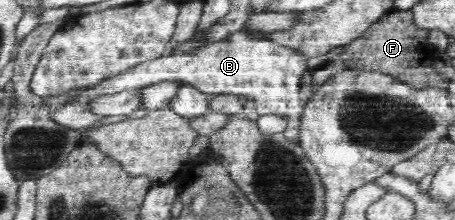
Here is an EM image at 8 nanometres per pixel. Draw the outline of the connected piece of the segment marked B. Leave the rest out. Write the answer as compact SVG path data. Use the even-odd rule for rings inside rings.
M244 31L229 35L223 41L217 41L207 47L188 54L169 54L149 60L101 82L86 93L82 103L93 100L95 95L113 93L113 91L137 90L147 84L162 81L190 83L204 94L231 94L245 96L253 101L259 116L264 114L283 114L290 118L290 127L299 127L301 105L299 90L302 74L308 71L306 59L299 57L293 50L287 50L275 43L247 39Z

